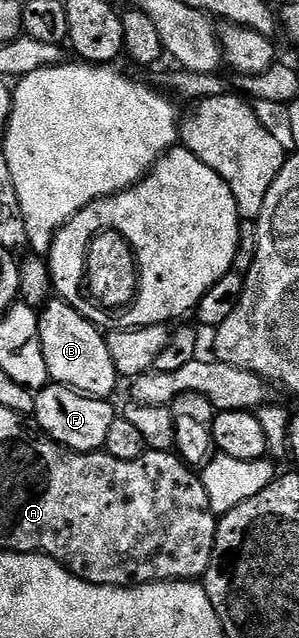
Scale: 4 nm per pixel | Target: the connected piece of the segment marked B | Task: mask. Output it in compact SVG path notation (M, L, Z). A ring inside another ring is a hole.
M60 298L50 299L40 309L37 321L50 381L94 398L112 397L119 377L115 370L115 362L111 362L111 350L107 350L102 329L83 318L81 312Z

